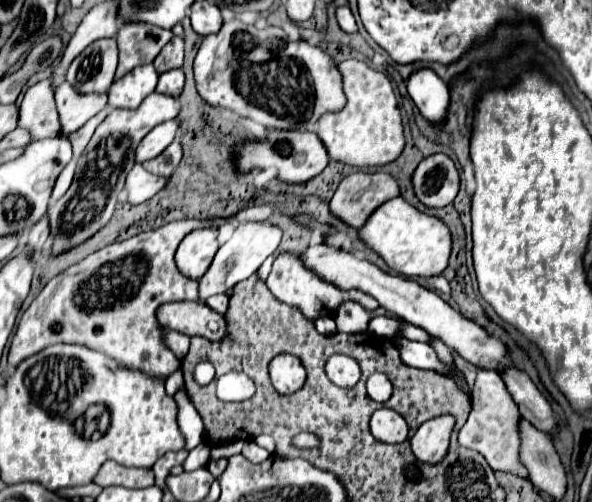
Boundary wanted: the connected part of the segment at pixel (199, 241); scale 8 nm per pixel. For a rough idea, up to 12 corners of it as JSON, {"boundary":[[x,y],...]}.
{"boundary":[[193,230],[175,252],[187,278],[199,280],[219,244],[215,230]]}

